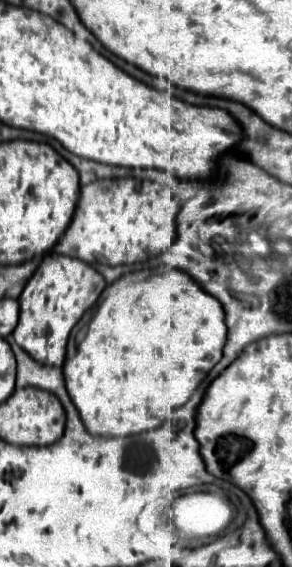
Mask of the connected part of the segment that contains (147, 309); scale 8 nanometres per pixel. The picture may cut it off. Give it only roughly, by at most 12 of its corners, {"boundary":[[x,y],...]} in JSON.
{"boundary":[[160,265],[110,283],[64,361],[94,435],[168,421],[222,359],[220,301]]}

